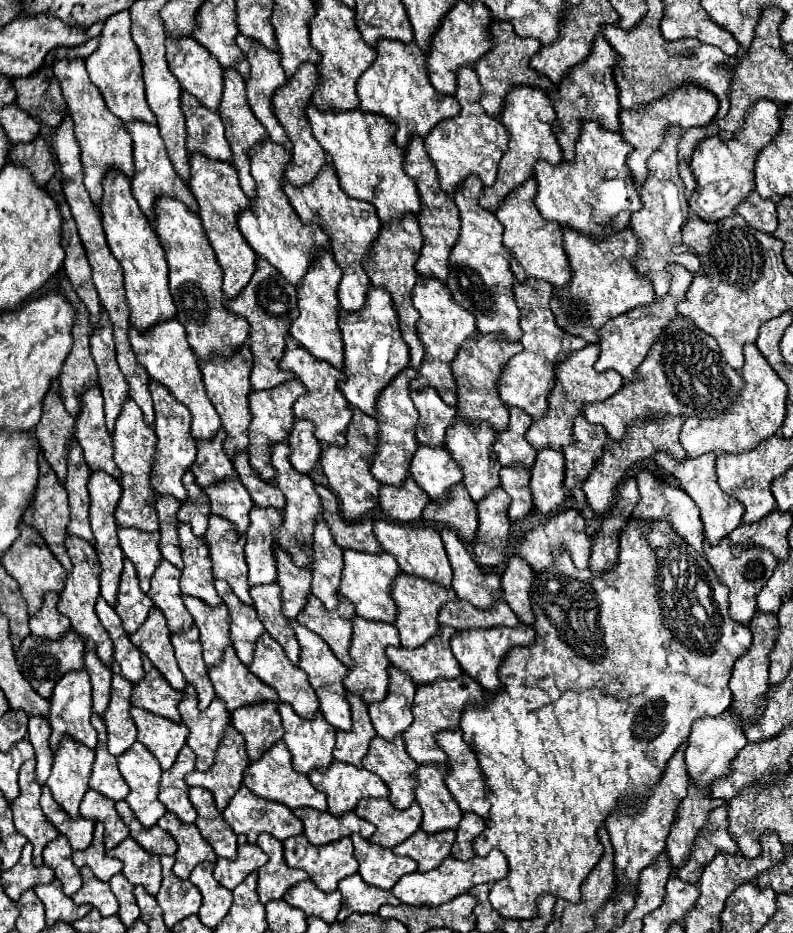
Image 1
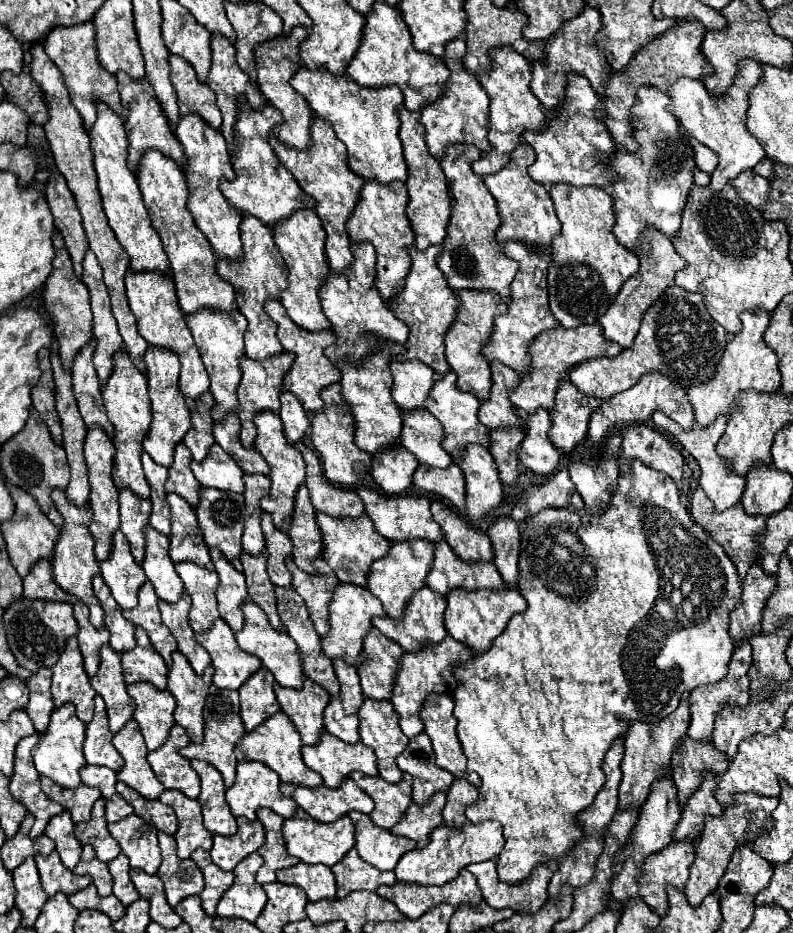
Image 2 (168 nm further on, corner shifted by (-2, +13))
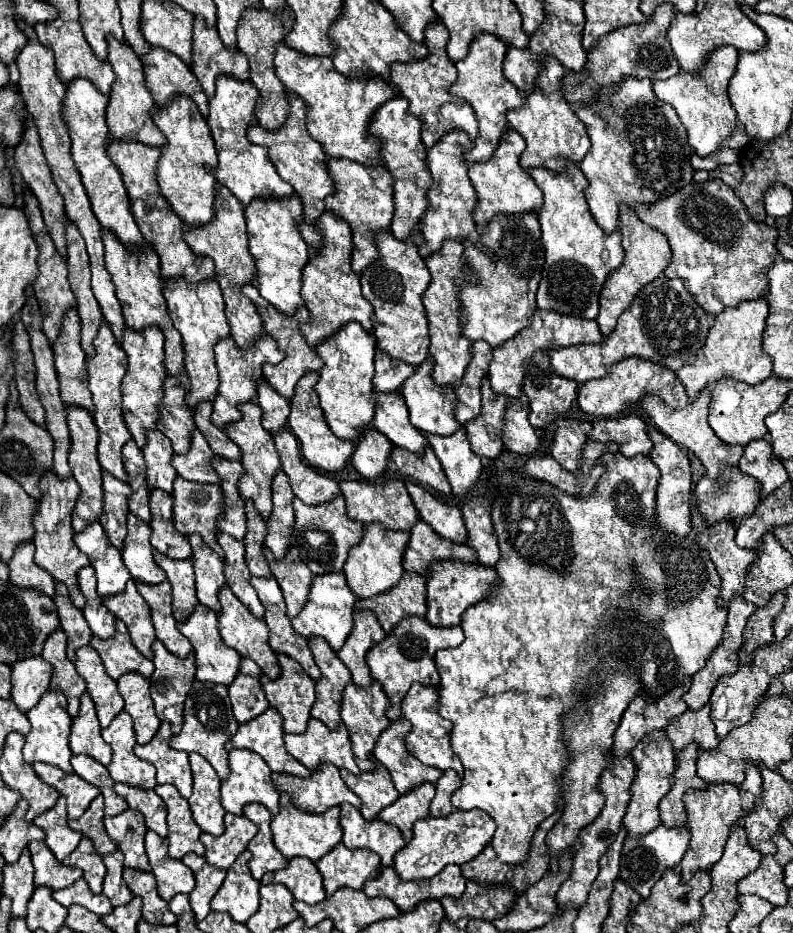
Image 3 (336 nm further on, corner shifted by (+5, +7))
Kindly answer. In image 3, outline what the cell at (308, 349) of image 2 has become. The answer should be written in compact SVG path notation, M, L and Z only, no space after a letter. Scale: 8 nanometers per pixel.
M245 286L243 292L245 292L245 294L251 298L251 302L257 306L259 316L263 318L263 328L265 328L265 332L267 332L271 338L275 338L279 350L285 352L285 360L283 360L283 362L279 362L279 364L275 364L275 366L271 366L271 364L265 364L265 366L263 366L263 376L267 378L267 382L269 382L281 396L293 398L293 390L295 390L299 378L303 378L303 374L307 374L307 372L319 372L319 370L323 368L323 360L317 356L317 352L315 352L313 348L307 346L307 342L305 342L305 338L303 338L303 332L301 332L301 320L299 320L297 316L285 316L285 314L277 312L269 302L265 302L265 300L261 298L261 294L257 292L255 286Z

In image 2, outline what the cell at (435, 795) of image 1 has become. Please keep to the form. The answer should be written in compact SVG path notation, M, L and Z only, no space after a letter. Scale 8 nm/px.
M424 732L410 738L402 756L396 758L396 764L402 772L408 772L414 778L412 798L418 804L426 804L426 800L430 800L430 796L438 790L448 790L454 780L448 770L434 764L434 750Z

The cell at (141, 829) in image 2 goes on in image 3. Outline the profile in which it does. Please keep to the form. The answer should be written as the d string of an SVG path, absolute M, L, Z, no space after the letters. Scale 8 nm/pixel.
M125 810L119 816L105 818L105 830L109 838L115 842L117 850L125 854L125 866L133 870L149 872L149 860L145 854L145 820L143 814L135 810Z

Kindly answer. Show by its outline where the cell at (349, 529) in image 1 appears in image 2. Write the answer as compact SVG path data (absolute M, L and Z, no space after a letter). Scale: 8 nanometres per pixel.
M304 442L294 444L294 448L302 454L306 462L306 486L310 490L312 506L316 510L330 512L330 516L352 516L352 518L364 514L364 504L360 496L354 490L340 488L326 480L320 460Z

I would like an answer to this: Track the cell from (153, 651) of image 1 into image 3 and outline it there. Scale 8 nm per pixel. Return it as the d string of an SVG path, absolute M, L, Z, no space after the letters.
M135 580L127 582L125 592L117 594L117 596L109 596L103 598L103 604L109 608L109 612L123 620L131 640L135 644L135 648L149 660L153 660L153 642L157 640L155 636L155 628L151 622L151 610L147 606L147 602L143 600L143 596L137 590Z

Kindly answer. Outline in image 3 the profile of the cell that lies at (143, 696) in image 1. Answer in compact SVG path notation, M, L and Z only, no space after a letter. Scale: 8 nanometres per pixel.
M117 620L115 626L117 626L117 632L113 638L101 640L93 636L91 640L91 646L99 652L107 674L113 680L119 680L127 672L137 672L149 680L153 674L153 662L147 660L143 654L139 654L139 650L133 646L127 634L127 626L121 620Z

